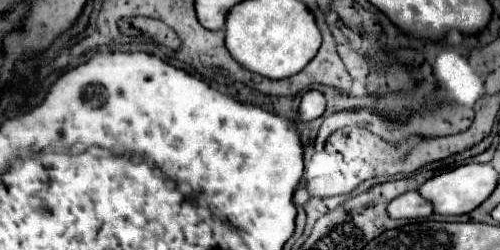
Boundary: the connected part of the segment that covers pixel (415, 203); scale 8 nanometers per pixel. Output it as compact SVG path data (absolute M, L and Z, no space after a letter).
M405 192L387 206L391 218L425 218L433 214L433 204L419 192Z

